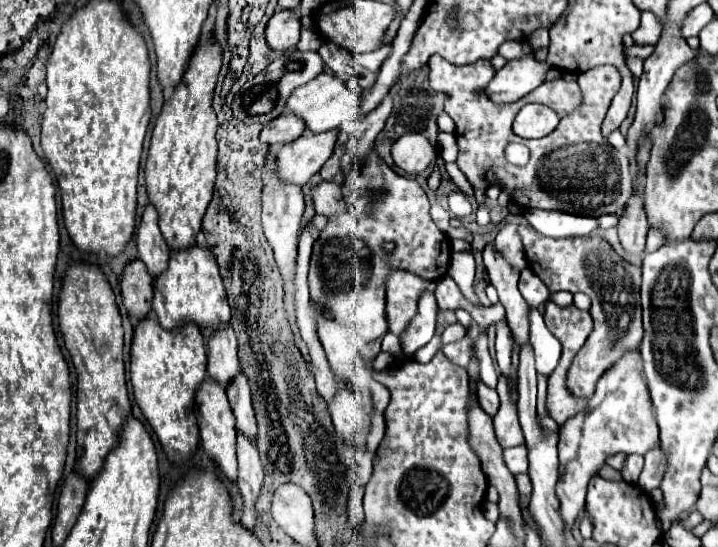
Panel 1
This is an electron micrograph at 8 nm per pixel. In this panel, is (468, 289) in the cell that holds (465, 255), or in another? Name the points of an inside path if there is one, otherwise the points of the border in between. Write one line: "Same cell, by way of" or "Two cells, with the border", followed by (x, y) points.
Same cell, by way of (465, 273)

